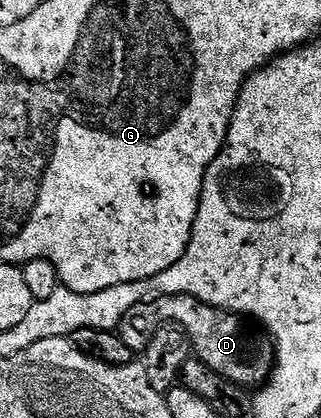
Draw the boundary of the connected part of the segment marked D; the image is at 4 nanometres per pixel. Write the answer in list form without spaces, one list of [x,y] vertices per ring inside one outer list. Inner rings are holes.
[[[158,296],[156,300],[144,300],[143,303],[133,306],[129,314],[125,314],[117,331],[132,354],[143,354],[153,342],[161,321],[180,324],[191,340],[197,359],[205,362],[205,366],[217,370],[217,374],[229,378],[234,384],[255,390],[271,379],[271,373],[275,370],[274,343],[263,334],[251,336],[250,330],[243,325],[246,324],[244,317],[226,312],[224,308],[209,306],[192,296]]]

